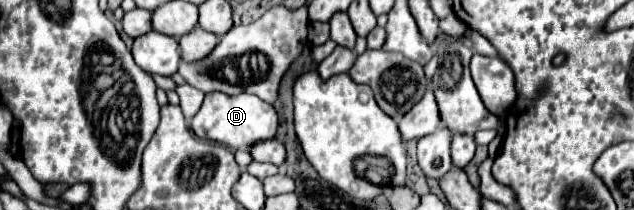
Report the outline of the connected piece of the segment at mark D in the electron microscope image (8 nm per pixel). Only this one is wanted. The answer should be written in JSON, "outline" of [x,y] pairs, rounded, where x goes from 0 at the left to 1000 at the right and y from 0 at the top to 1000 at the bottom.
{"outline":[[[330,438],[323,448],[317,524],[304,552],[301,610],[314,657],[345,676],[368,714],[393,714],[405,676],[434,657],[440,610],[440,552],[427,495],[415,486],[412,467],[402,467],[399,448],[380,438],[374,457],[361,457],[352,438]]]}

